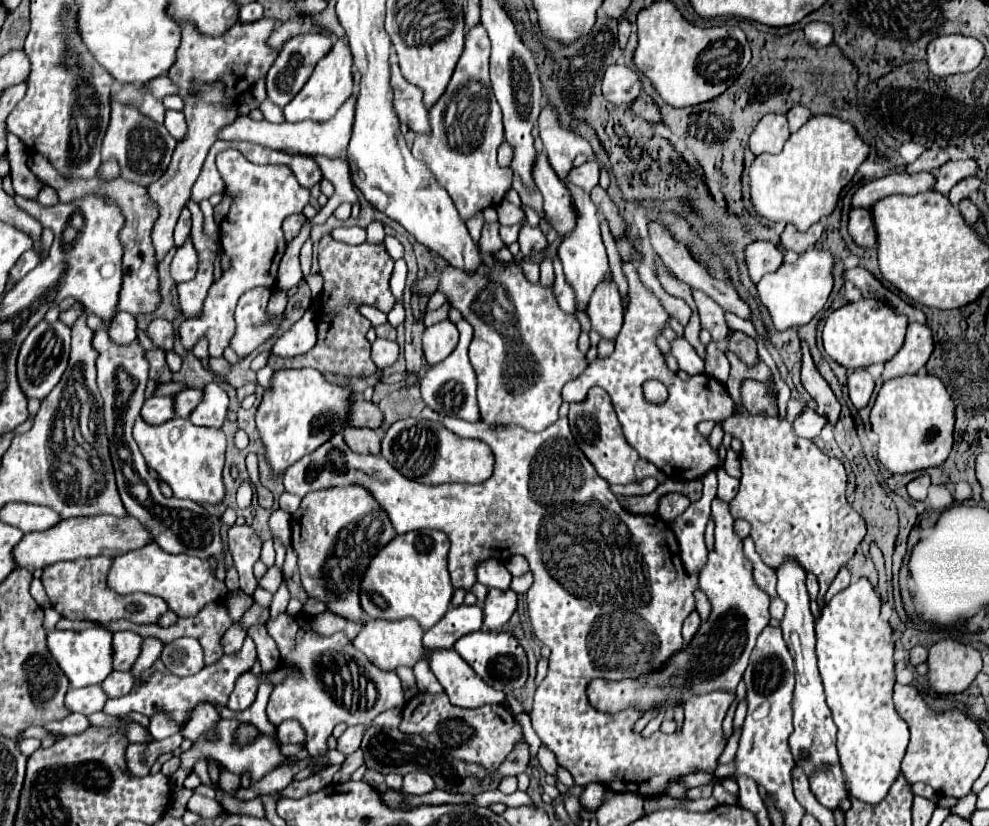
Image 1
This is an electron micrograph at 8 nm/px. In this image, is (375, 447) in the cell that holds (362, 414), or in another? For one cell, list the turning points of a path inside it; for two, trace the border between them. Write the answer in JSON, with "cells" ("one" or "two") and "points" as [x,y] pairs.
{"cells":"two","points":[[348,425],[381,431]]}

